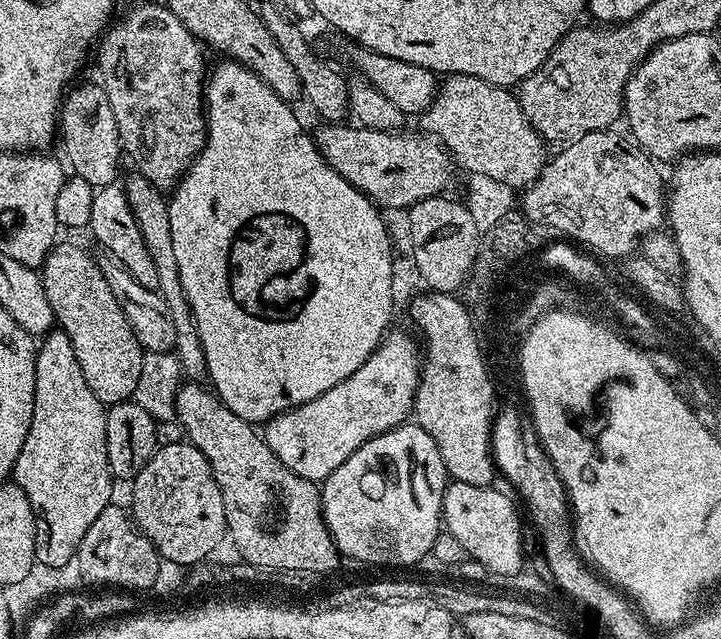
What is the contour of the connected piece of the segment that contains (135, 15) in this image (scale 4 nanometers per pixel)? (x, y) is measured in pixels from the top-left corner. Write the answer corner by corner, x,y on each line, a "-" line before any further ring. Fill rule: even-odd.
163,3
136,4
119,20
120,17
100,37
98,47
95,49
94,60
96,56
96,64
100,67
100,77
98,77
98,80
103,87
106,98
110,98
110,106
114,110
114,118
118,122
123,151
126,153
127,159
129,156
136,163
135,171
149,180
155,188
172,190
175,189
181,178
191,168
192,163
196,160
196,155
204,149
204,141
208,139
208,122
206,119
206,68
204,72
205,49
202,47
200,41
193,36
192,32
186,30
186,26
182,21
171,10
164,7

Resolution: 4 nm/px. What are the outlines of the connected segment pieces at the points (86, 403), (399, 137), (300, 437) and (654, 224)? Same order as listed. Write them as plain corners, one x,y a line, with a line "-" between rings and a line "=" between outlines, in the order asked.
53,330
39,341
36,350
36,377
34,378
34,410
30,418
30,430
22,450
12,467
11,479
30,498
30,506
36,515
36,562
47,566
62,566
76,556
86,530
102,510
107,508
112,496
114,477
108,469
106,454
106,405
86,386
82,378
82,366
74,354
74,346
64,332
=
324,122
319,126
320,129
314,132
316,149
322,154
322,158
350,186
354,186
358,191
364,193
373,204
381,206
383,209
401,209
407,210
412,205
422,202
431,196
438,196
447,193
448,187
452,184
452,172
454,173
454,161
444,149
440,141
427,134
421,134
419,131
408,132
401,130
399,132
387,132
386,130
370,130
359,126
347,128
344,122
=
389,331
380,347
375,348
370,354
370,358
366,358
366,362
362,362
362,366
358,366
354,374
338,382
338,386
326,390
326,394
310,402
299,404
297,408
292,408
289,412
284,412
280,416
275,416
273,420
267,421
262,435
270,446
270,450
274,450
276,457
294,474
307,480
323,482
330,474
334,474
334,470
338,470
338,466
342,466
342,462
346,462
346,458
350,458
350,454
354,454
354,450
361,448
367,440
389,432
391,428
400,427
413,415
416,387
420,381
422,352
417,341
413,340
404,332
=
605,130
603,132
591,132
582,138
573,140
575,148
568,149
564,155
556,160
556,164
544,173
544,178
540,184
534,186
531,184
532,192
529,192
527,199
528,215
532,216
533,220
541,220
541,223
549,223
555,227
557,231
564,232
565,234
574,235
578,240
584,240
587,244
595,245
596,248
604,249
604,252
619,253
624,252
627,256
628,248
635,253
638,245
641,243
645,236
651,232
659,232
665,227
666,224
666,180
660,177
657,161
653,160
635,140
629,138
627,135
619,136
616,130

